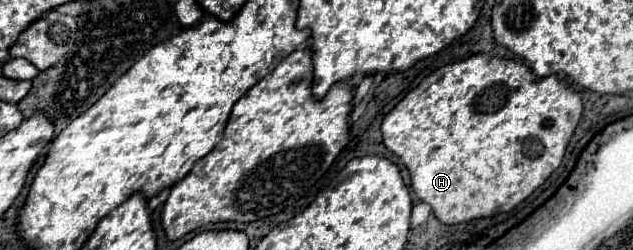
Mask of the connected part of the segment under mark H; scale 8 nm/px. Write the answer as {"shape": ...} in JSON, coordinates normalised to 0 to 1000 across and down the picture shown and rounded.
{"shape":[[[757,212],[757,220],[747,220],[722,244],[719,252],[709,252],[684,292],[678,292],[652,364],[646,364],[605,476],[602,492],[602,532],[605,532],[605,572],[615,604],[621,604],[633,644],[637,660],[643,668],[646,700],[649,700],[649,748],[656,764],[656,780],[681,820],[687,868],[697,884],[697,892],[706,892],[706,900],[719,900],[719,892],[731,892],[731,884],[744,884],[744,876],[763,876],[763,868],[779,868],[785,852],[798,852],[798,844],[807,844],[810,828],[817,828],[823,804],[829,804],[848,748],[855,748],[867,700],[886,660],[886,636],[889,636],[889,612],[893,612],[893,588],[918,476],[918,452],[921,452],[921,412],[918,412],[918,388],[902,364],[896,340],[889,340],[877,300],[867,300],[867,308],[848,308],[839,292],[839,276],[823,252],[823,244],[804,244],[804,236],[785,236],[779,220],[769,220],[769,212]]]}

